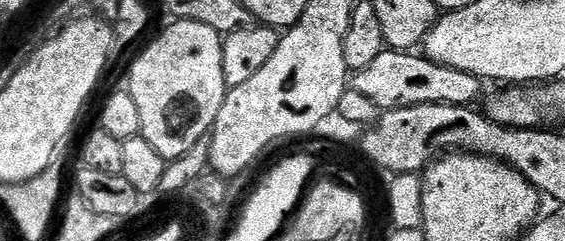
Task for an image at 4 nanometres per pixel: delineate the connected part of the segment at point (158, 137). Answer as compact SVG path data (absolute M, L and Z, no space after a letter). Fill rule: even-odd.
M191 19L172 24L136 57L126 83L141 116L139 135L166 161L181 157L209 134L229 90L221 69L220 32Z

